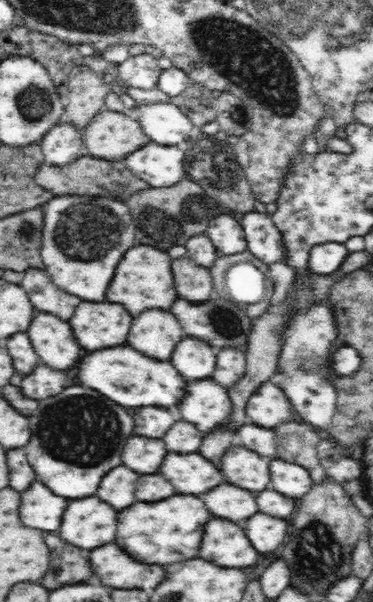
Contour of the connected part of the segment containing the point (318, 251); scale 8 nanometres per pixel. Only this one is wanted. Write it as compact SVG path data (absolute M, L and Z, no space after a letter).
M326 241L320 245L314 245L308 251L308 261L306 261L306 269L312 273L322 273L328 275L334 269L338 269L338 265L342 263L342 259L346 257L348 250L344 244L334 241Z

